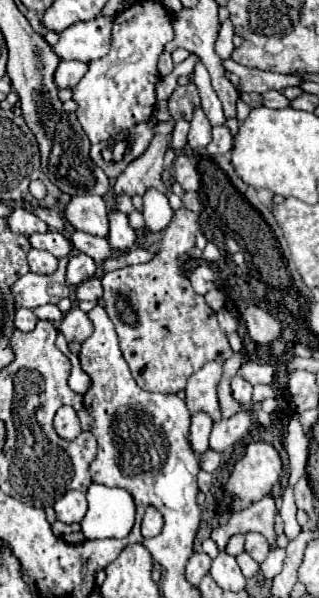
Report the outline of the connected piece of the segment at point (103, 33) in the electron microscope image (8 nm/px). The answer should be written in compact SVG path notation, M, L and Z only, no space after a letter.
M113 17L79 21L61 33L61 39L53 49L61 59L77 59L85 63L99 59L111 49L111 25Z

